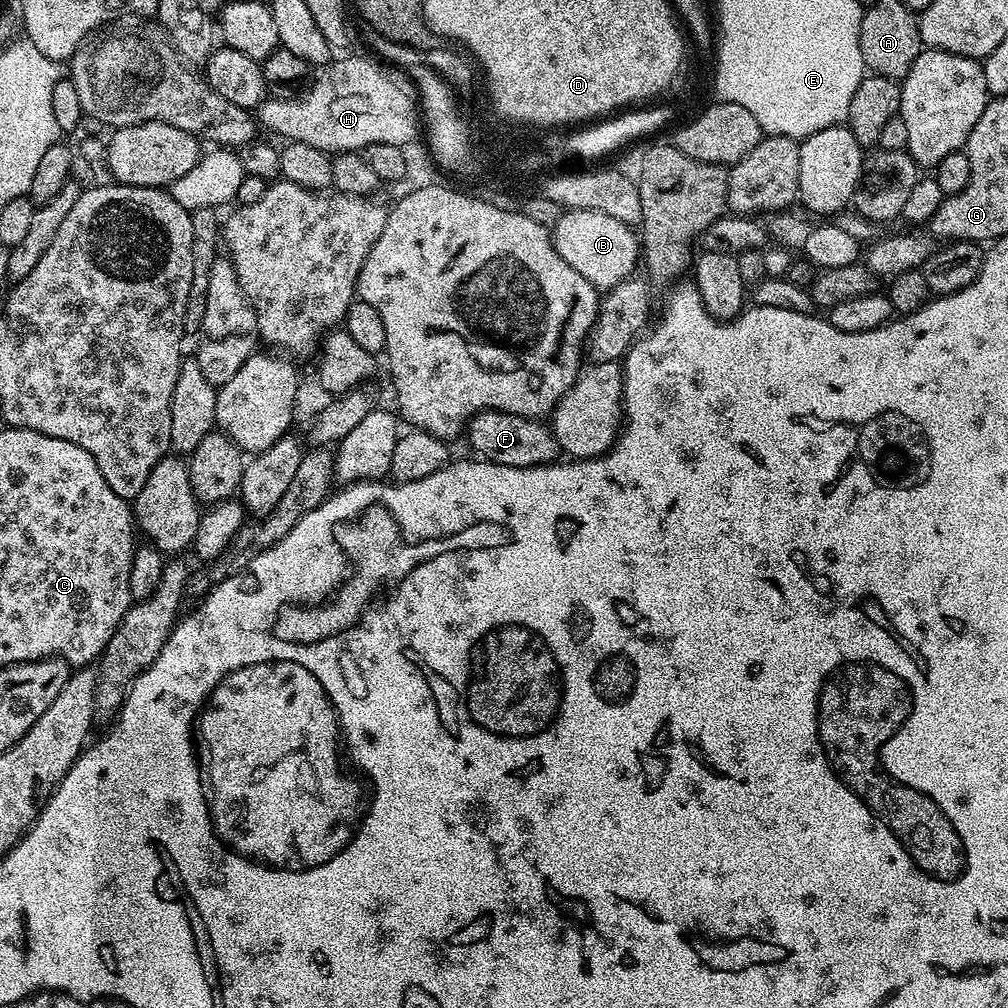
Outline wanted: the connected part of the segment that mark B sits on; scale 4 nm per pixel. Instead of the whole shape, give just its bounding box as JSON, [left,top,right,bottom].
[551,209,642,290]

